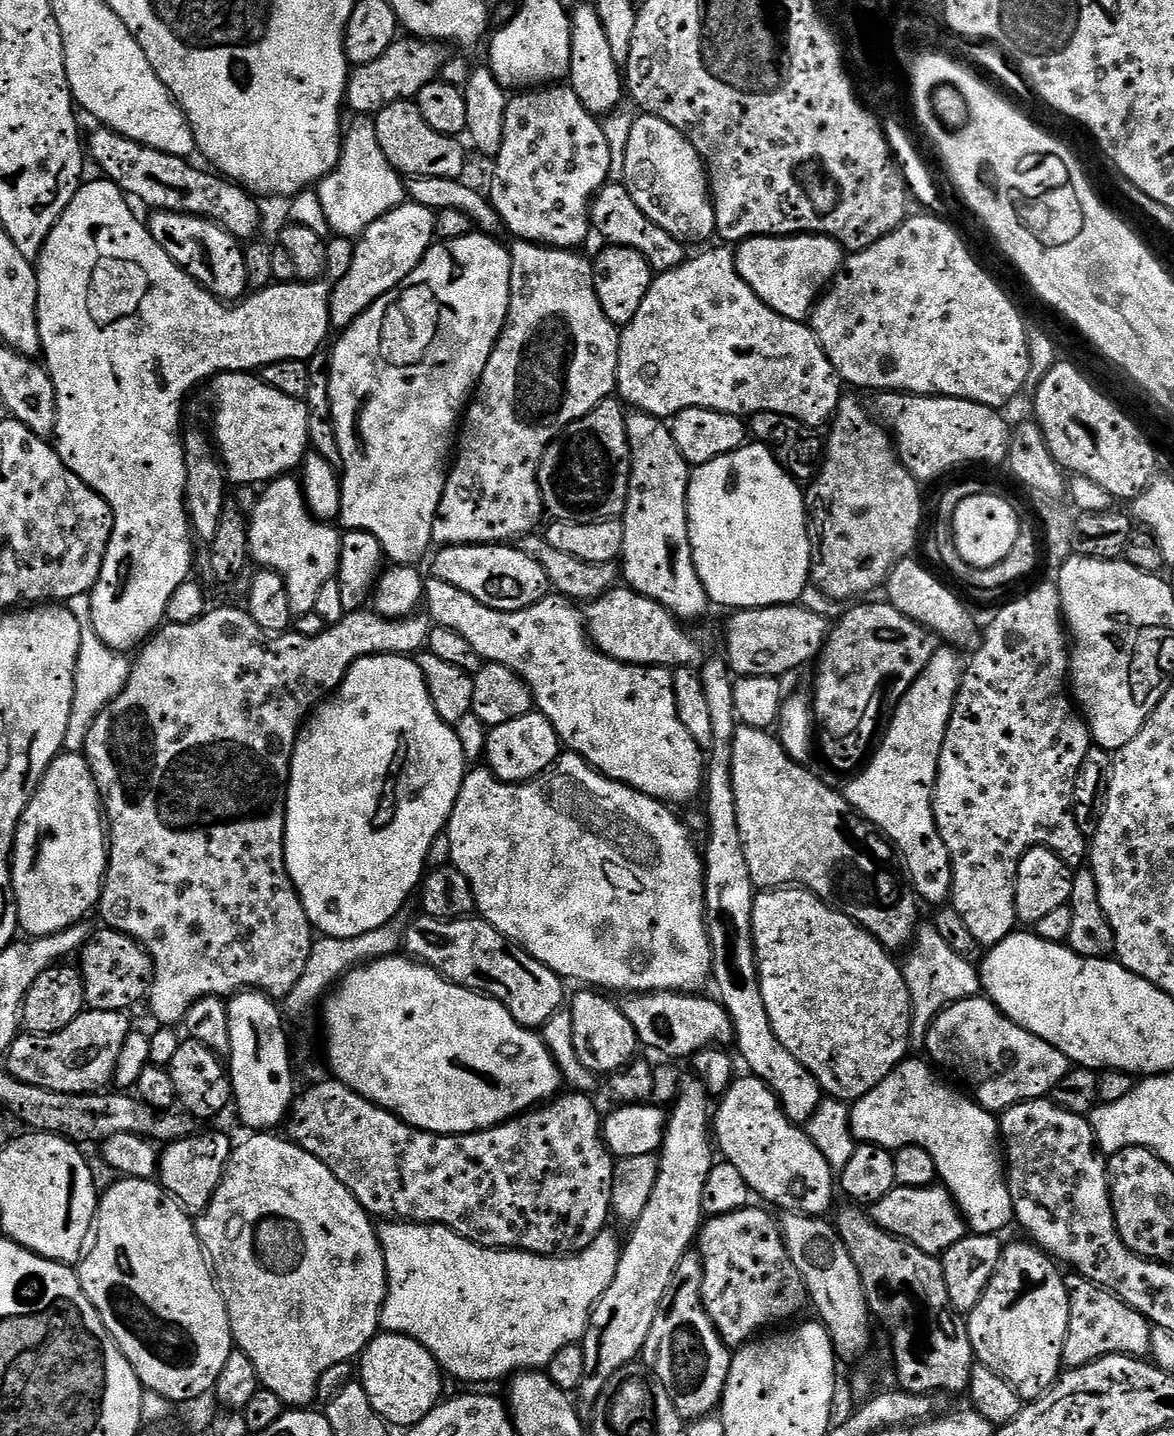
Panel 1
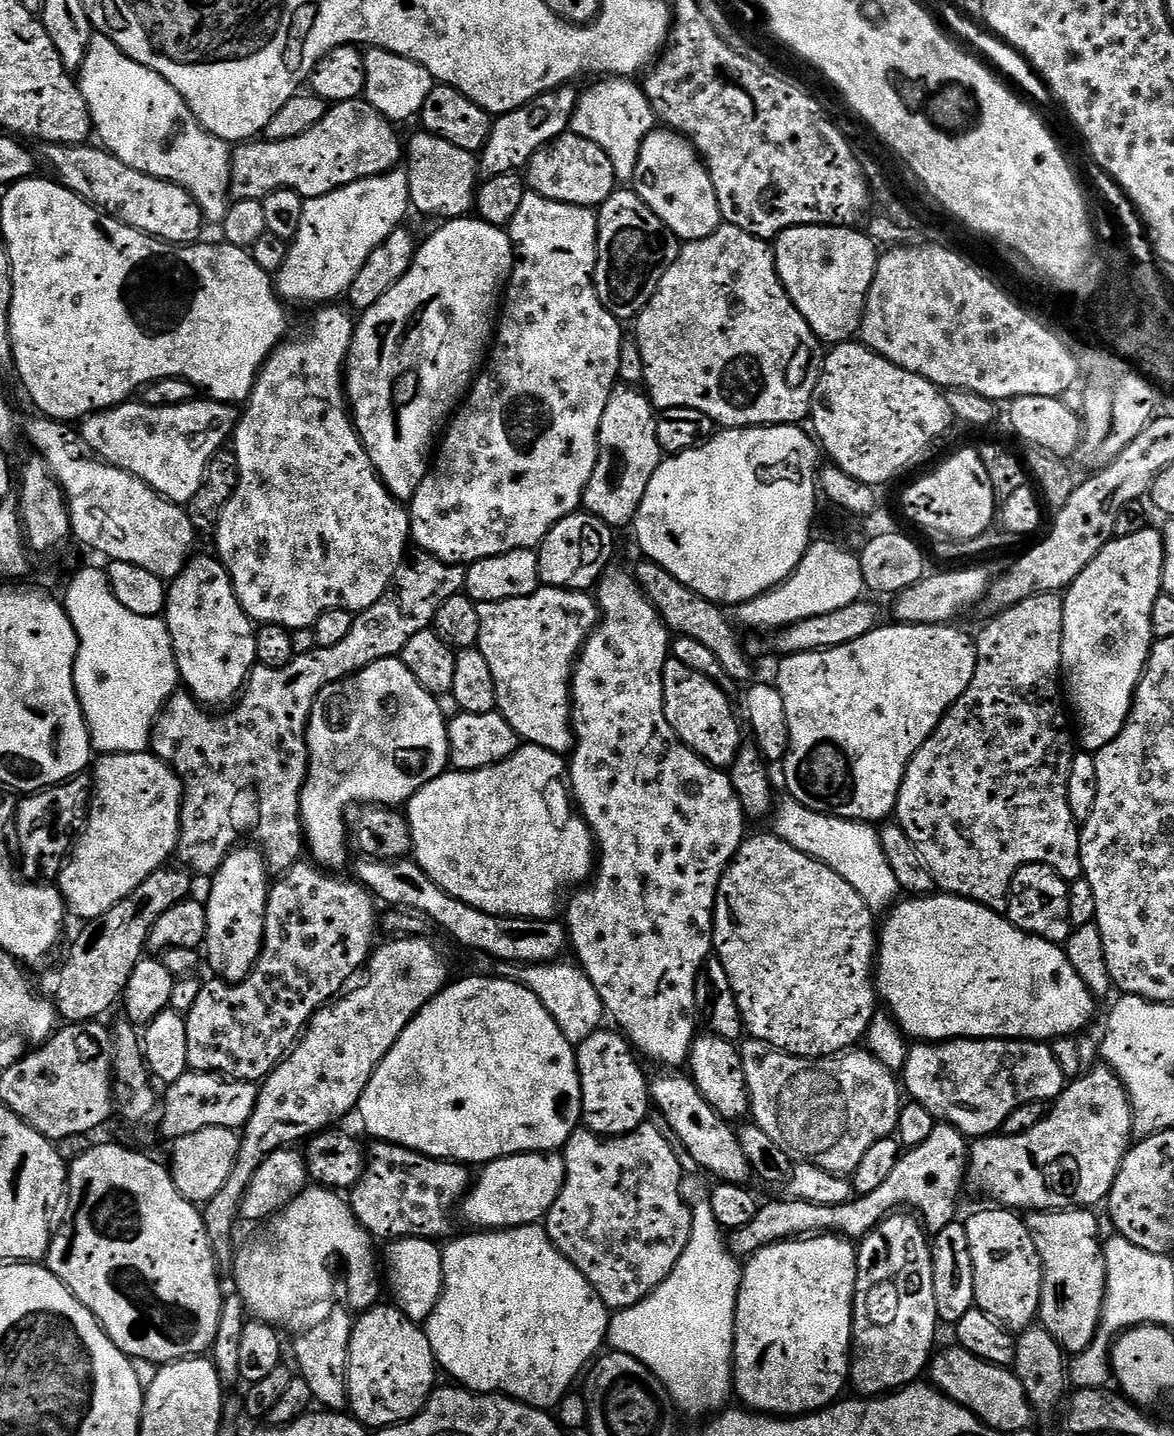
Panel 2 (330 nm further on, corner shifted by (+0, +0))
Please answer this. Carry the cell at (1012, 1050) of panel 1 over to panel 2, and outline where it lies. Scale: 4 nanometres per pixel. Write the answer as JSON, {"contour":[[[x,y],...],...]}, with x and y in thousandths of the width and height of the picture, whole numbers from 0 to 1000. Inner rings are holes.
{"contour":[[[882,724],[780,726],[774,729],[768,755],[798,781],[813,784],[825,792],[851,789],[867,770],[899,767],[908,757],[895,729]]]}

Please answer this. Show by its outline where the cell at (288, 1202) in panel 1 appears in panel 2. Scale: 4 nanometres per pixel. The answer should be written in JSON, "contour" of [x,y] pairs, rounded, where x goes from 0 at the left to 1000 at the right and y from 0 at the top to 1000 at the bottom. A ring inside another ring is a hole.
{"contour":[[[263,826],[222,855],[225,856],[205,872],[204,870],[200,873],[196,884],[196,888],[201,891],[200,902],[206,904],[214,919],[239,923],[261,908],[281,905],[286,897],[283,885],[290,877],[293,877],[296,885],[296,910],[302,912],[321,910],[322,869],[320,872],[318,861],[303,850],[299,838],[290,831]]]}

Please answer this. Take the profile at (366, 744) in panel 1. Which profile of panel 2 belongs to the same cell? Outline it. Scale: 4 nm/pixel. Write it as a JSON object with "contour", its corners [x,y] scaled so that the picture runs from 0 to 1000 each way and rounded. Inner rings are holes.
{"contour":[[[341,459],[323,460],[312,464],[307,468],[301,471],[295,471],[292,474],[278,477],[267,489],[266,497],[262,501],[262,541],[259,545],[259,550],[256,554],[256,572],[259,573],[259,584],[261,593],[266,593],[265,598],[270,602],[279,606],[290,606],[296,599],[296,588],[293,586],[293,565],[301,561],[344,561],[351,556],[359,547],[363,547],[370,542],[373,542],[382,534],[382,528],[382,506],[374,494],[372,485],[367,485],[362,479],[356,478],[353,469],[346,467]]]}

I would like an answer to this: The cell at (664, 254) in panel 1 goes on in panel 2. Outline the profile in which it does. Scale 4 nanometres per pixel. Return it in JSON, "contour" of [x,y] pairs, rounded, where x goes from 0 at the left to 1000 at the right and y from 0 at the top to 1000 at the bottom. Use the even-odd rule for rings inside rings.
{"contour":[[[486,91],[469,97],[464,103],[458,104],[458,107],[455,107],[455,110],[451,110],[448,128],[462,138],[505,146],[510,146],[526,130],[523,116],[515,104],[497,95],[491,95]]]}

